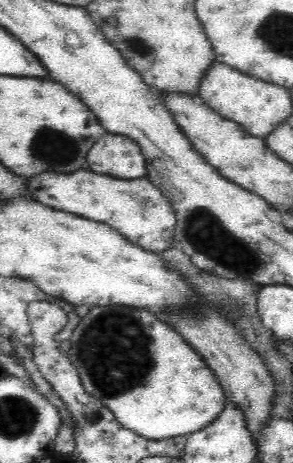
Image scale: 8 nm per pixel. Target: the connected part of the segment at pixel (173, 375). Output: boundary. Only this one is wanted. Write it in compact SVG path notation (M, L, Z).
M128 305L92 307L92 309L88 311L88 315L82 319L82 323L74 329L71 342L72 348L70 349L70 353L68 353L68 359L75 365L77 372L80 374L84 389L94 397L97 397L104 405L108 405L108 409L112 410L112 413L122 426L142 437L162 438L174 437L176 435L188 436L196 431L196 429L204 427L208 421L212 421L212 419L220 413L220 409L224 407L224 401L226 401L227 397L219 381L216 379L215 373L207 366L203 358L184 342L184 339L176 330L170 325L166 325L166 321L162 323L160 319L156 319L156 315L152 315L150 311L144 311L144 309L138 309L138 307L128 307Z

